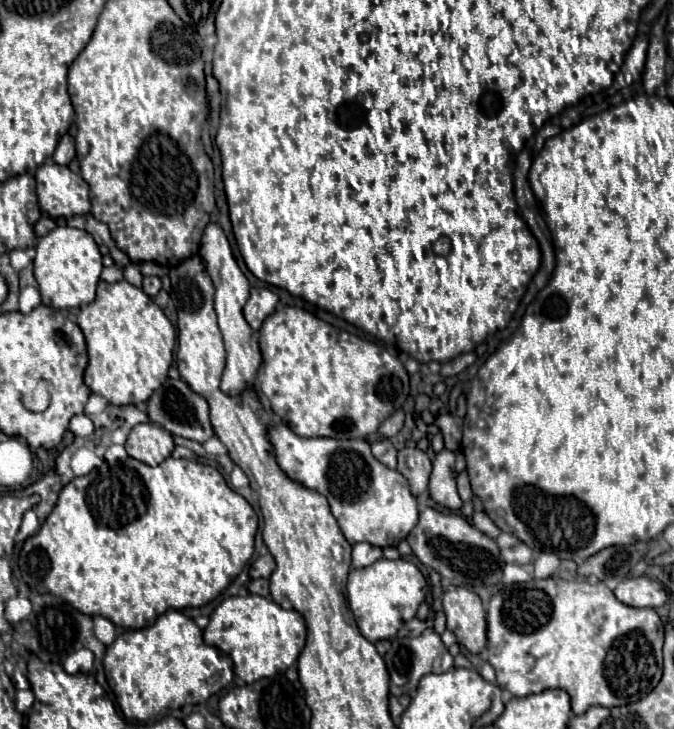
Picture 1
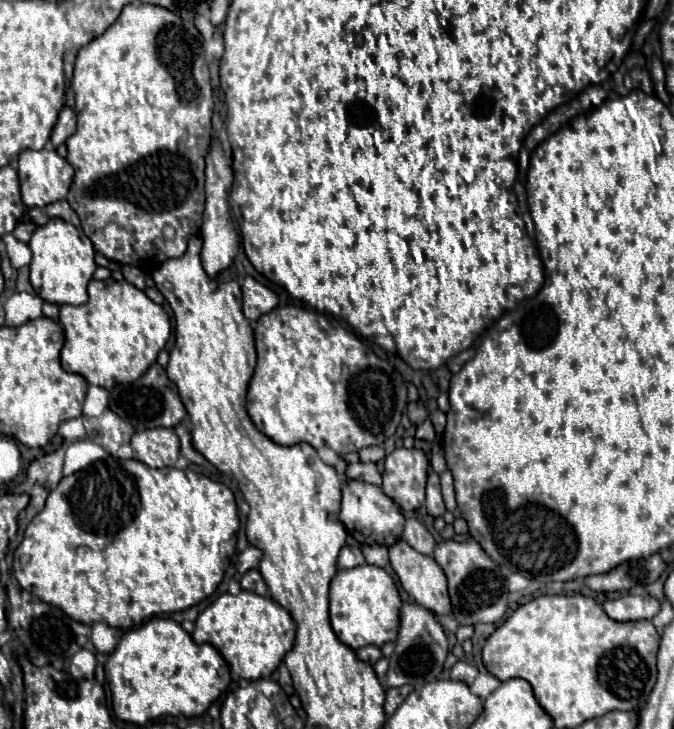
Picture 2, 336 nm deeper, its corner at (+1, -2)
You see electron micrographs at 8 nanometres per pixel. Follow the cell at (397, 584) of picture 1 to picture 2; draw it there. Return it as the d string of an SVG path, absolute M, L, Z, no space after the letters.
M363 564L351 570L337 570L331 582L331 626L337 638L349 648L357 650L369 644L383 646L397 638L397 624L401 618L401 596L393 578L379 566Z

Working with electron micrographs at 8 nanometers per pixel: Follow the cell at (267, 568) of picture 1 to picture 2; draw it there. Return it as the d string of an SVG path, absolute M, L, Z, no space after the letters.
M249 546L245 552L241 552L241 554L239 554L237 570L239 570L241 574L245 574L247 570L251 570L251 568L257 568L257 566L259 566L259 562L261 562L261 556L263 556L263 552L261 552L259 548L255 548L255 546Z

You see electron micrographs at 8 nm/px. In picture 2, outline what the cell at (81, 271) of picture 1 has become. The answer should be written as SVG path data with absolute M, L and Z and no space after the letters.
M49 220L45 226L39 226L29 240L29 248L33 252L31 260L31 286L35 292L51 304L85 304L87 302L87 284L93 278L97 268L93 256L93 244L83 234L83 230L67 224L65 220Z

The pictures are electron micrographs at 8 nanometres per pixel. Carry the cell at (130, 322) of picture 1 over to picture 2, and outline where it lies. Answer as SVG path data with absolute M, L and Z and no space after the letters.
M91 280L89 282L89 300L81 306L61 306L59 320L65 328L65 346L61 350L61 366L67 372L83 376L89 384L101 386L101 388L113 388L117 384L131 384L145 372L145 368L151 368L157 362L157 354L165 348L169 336L171 336L171 322L167 312L147 298L145 292L137 290L129 282L117 282L111 280Z

